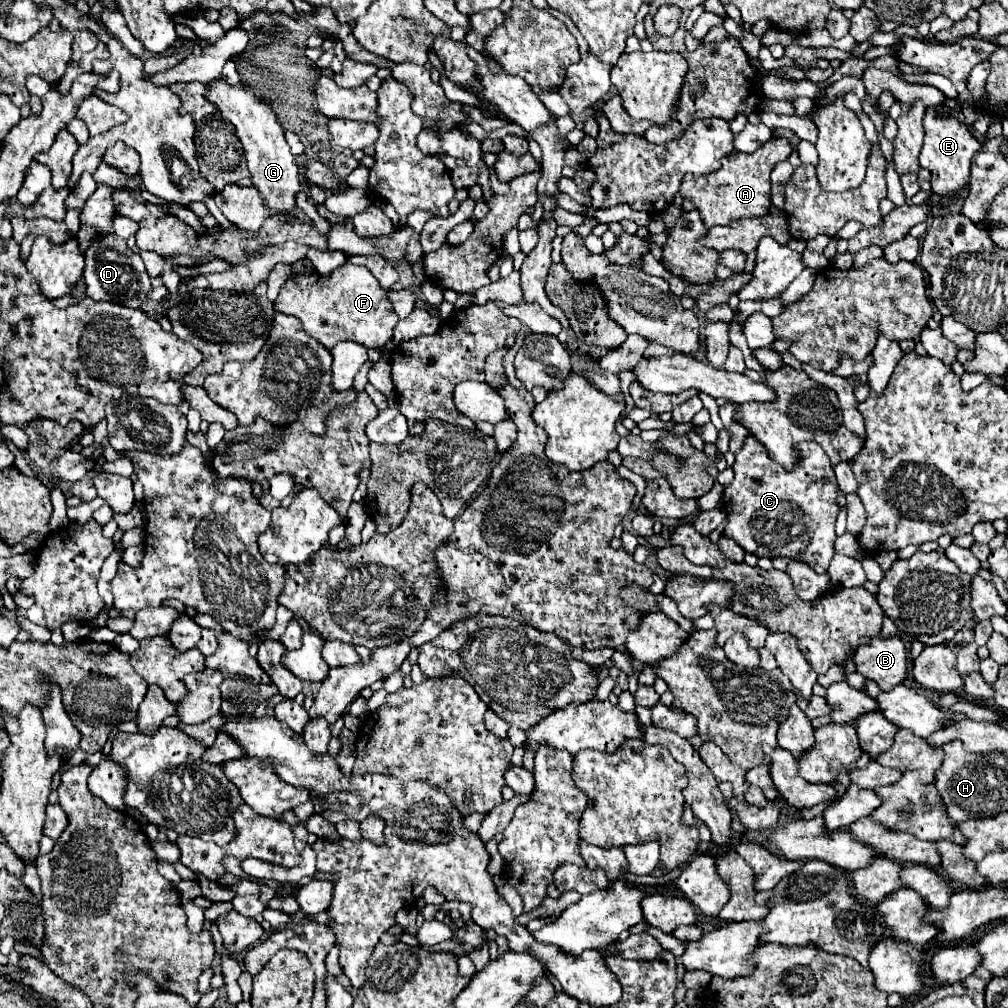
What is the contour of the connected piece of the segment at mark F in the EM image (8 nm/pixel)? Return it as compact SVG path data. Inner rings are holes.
M343 264L329 278L319 274L293 274L281 288L275 310L295 316L303 322L305 332L331 350L341 340L353 340L367 348L381 348L393 338L397 316L387 300L387 290L377 278L361 266Z

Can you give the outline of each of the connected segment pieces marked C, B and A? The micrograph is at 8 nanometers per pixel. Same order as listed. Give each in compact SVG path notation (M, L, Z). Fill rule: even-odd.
M747 436L743 450L735 456L735 478L721 498L721 506L727 512L723 536L735 540L757 558L787 556L807 562L817 574L825 574L835 554L835 520L841 512L837 504L839 486L833 466L819 444L811 440L799 444L799 450L803 464L787 472L771 460L767 448L755 436Z
M871 638L871 644L859 646L855 650L855 664L857 672L869 680L875 680L881 690L891 690L907 678L907 650L899 638Z
M771 138L763 148L753 154L733 152L731 156L723 158L723 168L719 172L711 172L707 176L687 176L681 184L681 196L691 200L701 214L705 228L713 228L717 224L729 224L751 216L767 216L771 206L771 192L769 192L769 174L773 166L781 160L787 160L791 154L791 144L785 138Z

